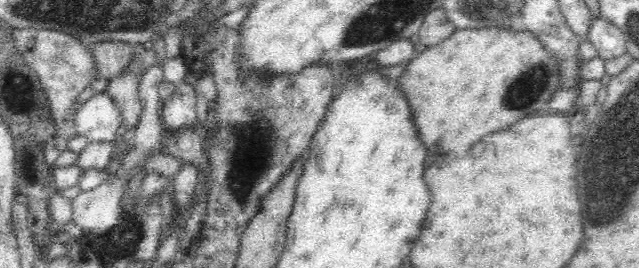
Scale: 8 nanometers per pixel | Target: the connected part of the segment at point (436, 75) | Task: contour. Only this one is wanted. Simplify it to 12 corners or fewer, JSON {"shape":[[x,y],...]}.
{"shape":[[455,29],[399,76],[437,152],[564,86],[537,33]]}

